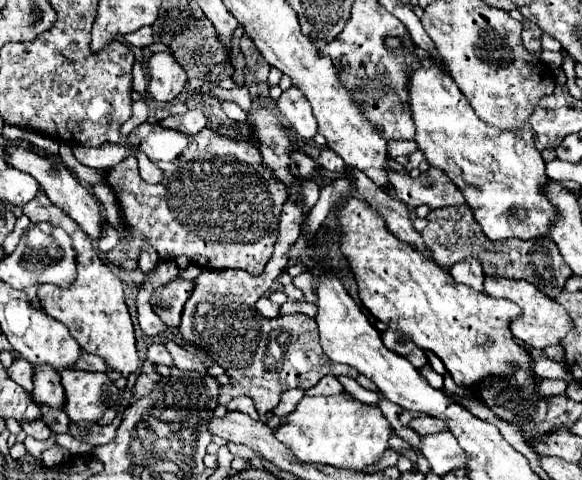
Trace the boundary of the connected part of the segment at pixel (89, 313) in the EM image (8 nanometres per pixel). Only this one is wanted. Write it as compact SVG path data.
M40 191L36 195L36 199L26 203L26 207L22 211L32 223L50 221L54 227L62 227L72 237L76 253L78 253L78 261L76 261L78 263L78 279L68 291L60 291L58 287L52 287L52 285L40 285L38 287L38 301L40 301L42 309L50 317L62 321L70 329L72 337L78 341L78 345L84 351L102 357L106 361L108 369L120 371L122 377L136 373L140 369L140 357L136 353L134 327L132 327L132 321L130 321L128 307L124 303L120 279L112 273L112 269L108 269L108 265L104 265L104 261L94 251L92 241L78 227L78 223L74 223L74 219L70 219L64 211L60 211L44 195L44 191Z

